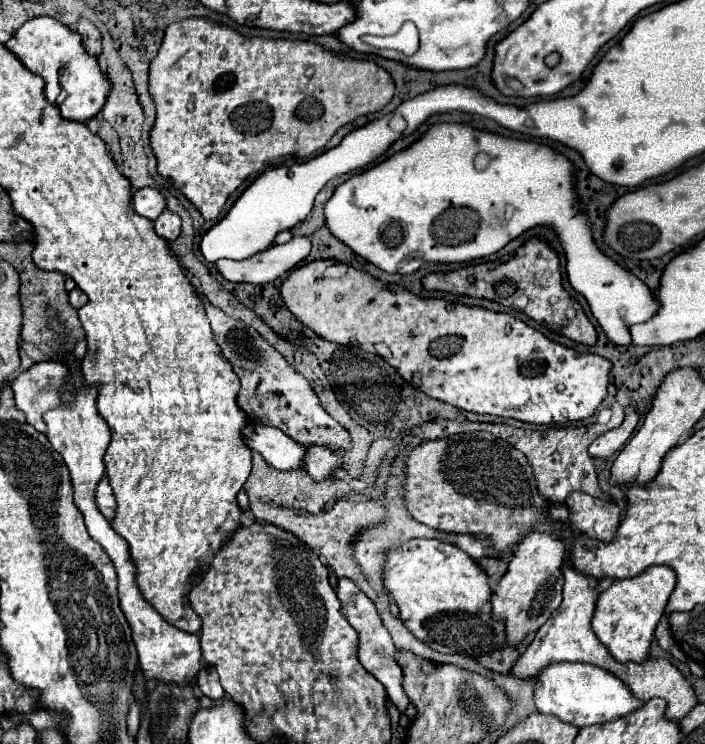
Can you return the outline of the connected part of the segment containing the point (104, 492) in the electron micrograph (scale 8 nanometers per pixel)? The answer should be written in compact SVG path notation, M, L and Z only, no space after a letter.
M102 477L100 483L96 485L94 497L96 497L96 505L98 505L100 513L102 513L106 519L112 519L112 517L114 517L114 511L116 511L116 501L114 501L114 493L112 493L112 489L110 489L106 477Z

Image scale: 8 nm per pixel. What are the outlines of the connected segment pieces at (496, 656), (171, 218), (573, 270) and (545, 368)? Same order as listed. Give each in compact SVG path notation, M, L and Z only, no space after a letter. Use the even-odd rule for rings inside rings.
M531 633L526 636L526 639L520 643L520 645L516 649L504 649L504 650L496 650L490 653L486 653L484 655L480 655L478 657L474 657L474 659L485 669L506 673L508 672L512 665L517 661L517 659L526 651L528 645L533 641L536 633Z
M164 209L164 213L154 219L154 231L166 241L174 241L180 235L180 217Z
M438 123L412 147L336 187L332 199L324 207L324 215L328 231L338 237L338 241L382 271L400 275L418 271L422 263L466 263L482 259L498 253L528 229L556 227L556 237L566 253L566 273L572 289L586 297L592 315L614 345L632 345L628 325L648 321L656 313L658 301L636 275L622 269L596 247L588 219L578 211L574 181L574 165L542 143L508 139L458 123ZM478 153L490 157L484 171L478 171L474 165ZM506 205L512 205L516 211L508 225L502 227L500 217Z
M330 259L312 261L294 269L282 281L280 295L288 311L302 325L316 331L318 337L338 345L356 345L366 353L372 353L376 345L386 345L390 351L386 361L404 377L404 381L408 381L408 385L462 411L548 425L586 419L606 397L608 373L612 367L608 359L558 345L508 313L494 313L484 307L468 307L462 303L450 307L444 299L422 299L400 285L380 283L368 273Z

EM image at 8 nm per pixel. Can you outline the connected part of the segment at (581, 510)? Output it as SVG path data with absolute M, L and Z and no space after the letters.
M576 491L568 495L566 507L570 509L570 521L578 531L584 531L588 537L600 541L610 541L614 537L620 523L618 505Z

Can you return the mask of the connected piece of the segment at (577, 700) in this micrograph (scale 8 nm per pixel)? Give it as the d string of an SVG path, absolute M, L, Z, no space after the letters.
M552 663L546 665L536 675L536 687L534 687L534 705L540 713L556 715L560 721L586 727L594 723L606 723L618 717L624 717L644 705L644 701L638 701L632 697L630 689L612 673L588 665L588 663Z

